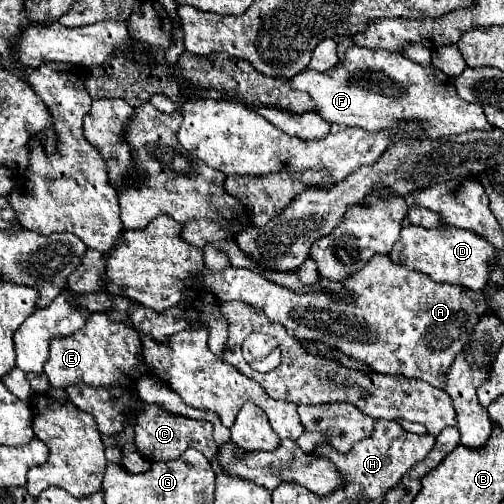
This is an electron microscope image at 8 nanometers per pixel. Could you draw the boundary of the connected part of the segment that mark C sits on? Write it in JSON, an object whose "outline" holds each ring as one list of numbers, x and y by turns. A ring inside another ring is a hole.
{"outline":[[143,404,143,410,137,414,137,428,135,428,135,446,137,452,147,462,167,462,179,458,187,448,195,448,211,460,217,454,217,444,213,440,213,424,207,420,193,420,181,414,171,414,157,404]]}

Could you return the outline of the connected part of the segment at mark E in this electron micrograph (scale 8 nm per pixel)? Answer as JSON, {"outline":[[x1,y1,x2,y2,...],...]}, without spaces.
{"outline":[[91,314,85,328,69,338,51,342,51,354,45,362,45,374,53,388,69,388,87,384,95,388,127,386,141,378,141,340,139,334,125,324,113,324,105,314]]}

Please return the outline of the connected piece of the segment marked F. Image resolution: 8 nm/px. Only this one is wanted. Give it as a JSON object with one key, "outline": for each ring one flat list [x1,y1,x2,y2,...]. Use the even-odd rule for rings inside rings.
{"outline":[[353,46,345,58,327,72,313,72,305,68,291,78,291,88,307,92,315,102,315,112,331,122,355,126,369,132,395,130,397,120,417,118,423,124,419,138,441,138,461,134,467,130,489,130,483,110,465,102,455,94,451,76,433,66,419,66,401,54,387,54,387,50,367,50]]}

